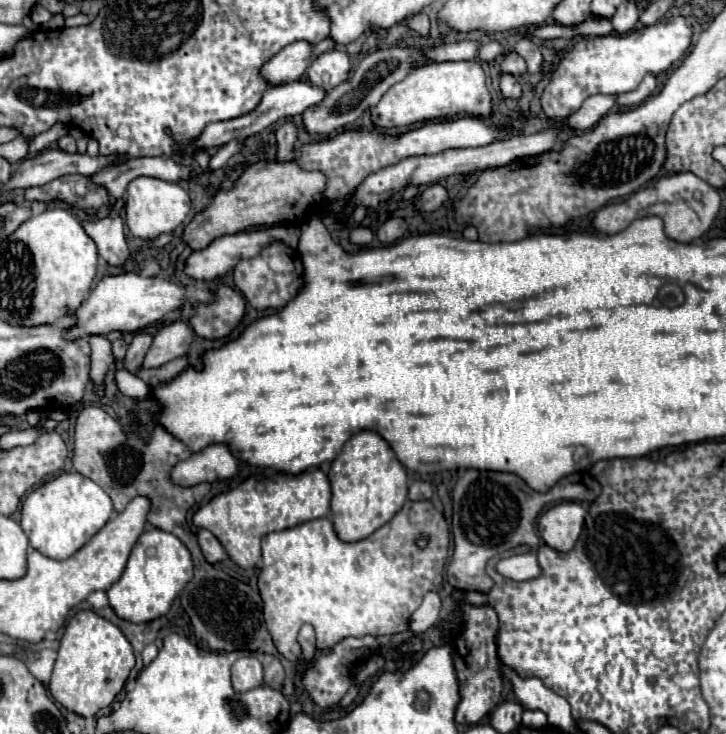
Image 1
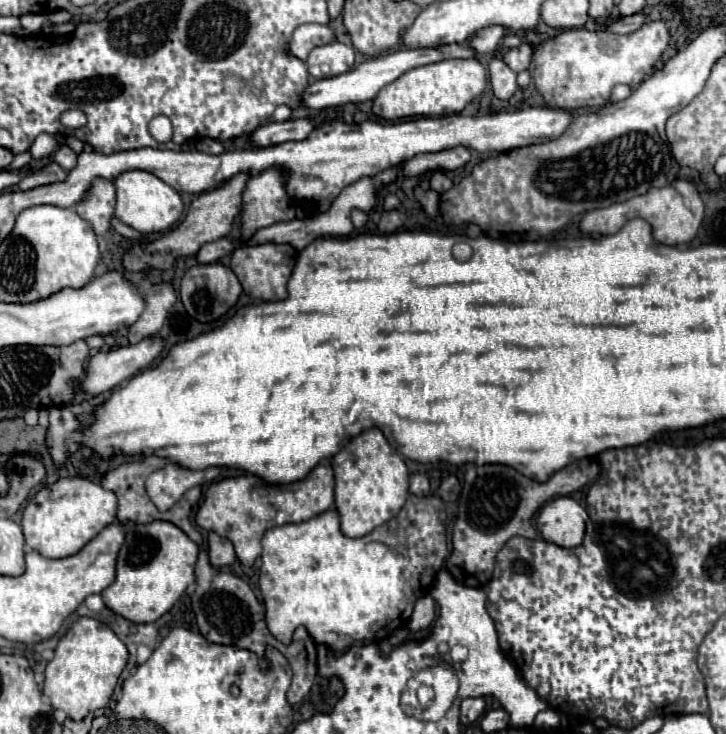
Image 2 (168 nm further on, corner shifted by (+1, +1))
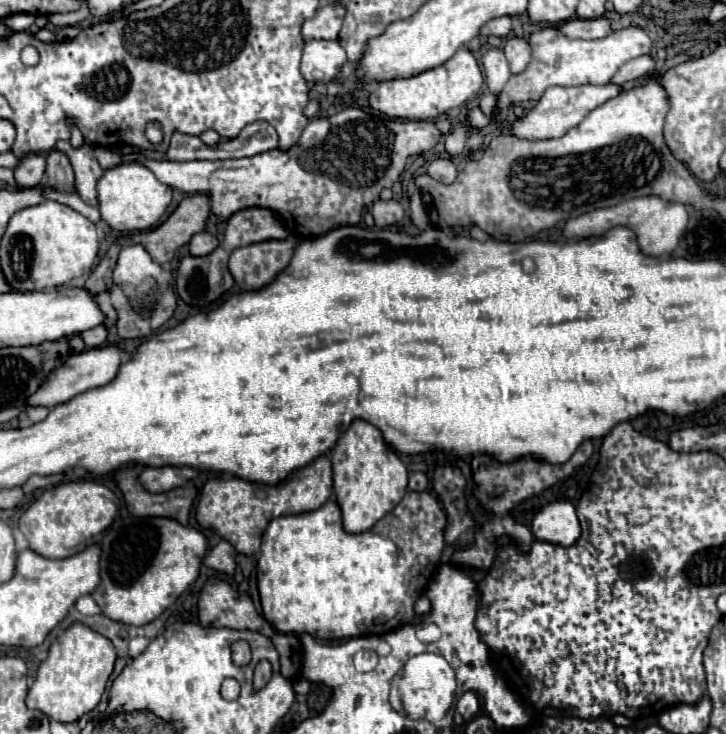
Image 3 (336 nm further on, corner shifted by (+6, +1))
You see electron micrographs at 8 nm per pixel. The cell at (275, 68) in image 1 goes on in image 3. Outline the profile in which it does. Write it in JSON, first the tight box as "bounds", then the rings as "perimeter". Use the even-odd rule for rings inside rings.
{"bounds":[302,3,346,39],"perimeter":[[[340,3],[320,7],[312,19],[302,25],[304,39],[336,39],[342,27],[346,9]]]}

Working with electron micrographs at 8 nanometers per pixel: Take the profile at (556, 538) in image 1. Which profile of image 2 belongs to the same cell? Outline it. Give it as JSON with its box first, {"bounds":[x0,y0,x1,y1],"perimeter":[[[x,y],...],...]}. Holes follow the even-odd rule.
{"bounds":[537,497,587,547],"perimeter":[[[557,497],[543,505],[537,517],[541,537],[559,547],[577,547],[583,541],[587,511],[571,497]]]}

